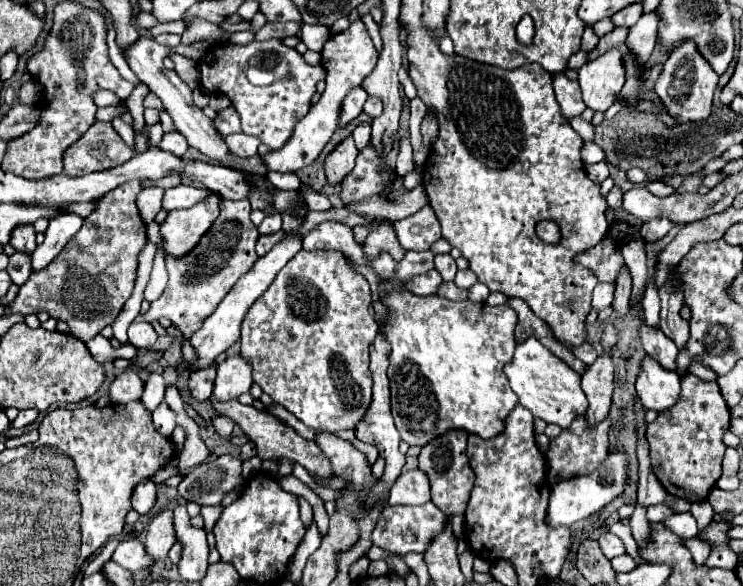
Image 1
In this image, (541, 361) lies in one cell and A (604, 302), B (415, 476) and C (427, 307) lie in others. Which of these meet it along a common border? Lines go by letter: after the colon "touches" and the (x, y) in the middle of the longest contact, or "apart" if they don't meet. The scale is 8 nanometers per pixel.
A: apart
B: apart
C: touches (507, 377)

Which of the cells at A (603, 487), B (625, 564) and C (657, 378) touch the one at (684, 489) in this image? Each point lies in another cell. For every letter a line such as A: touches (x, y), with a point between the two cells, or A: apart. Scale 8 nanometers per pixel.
A: apart
B: apart
C: touches (678, 396)

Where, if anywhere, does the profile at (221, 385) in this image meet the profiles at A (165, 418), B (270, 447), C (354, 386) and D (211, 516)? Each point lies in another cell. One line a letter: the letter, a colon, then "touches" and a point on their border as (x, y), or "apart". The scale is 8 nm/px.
A: apart
B: touches (225, 401)
C: touches (250, 366)
D: apart

